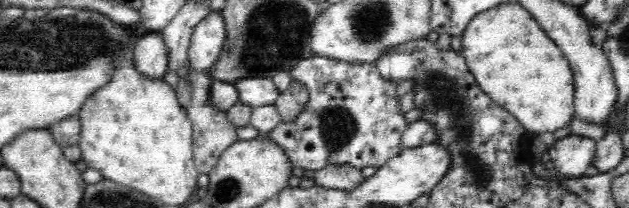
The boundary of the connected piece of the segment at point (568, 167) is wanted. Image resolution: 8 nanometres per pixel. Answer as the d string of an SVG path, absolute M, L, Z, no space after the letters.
M569 134L557 139L547 151L559 175L582 177L592 165L596 141L587 136Z

